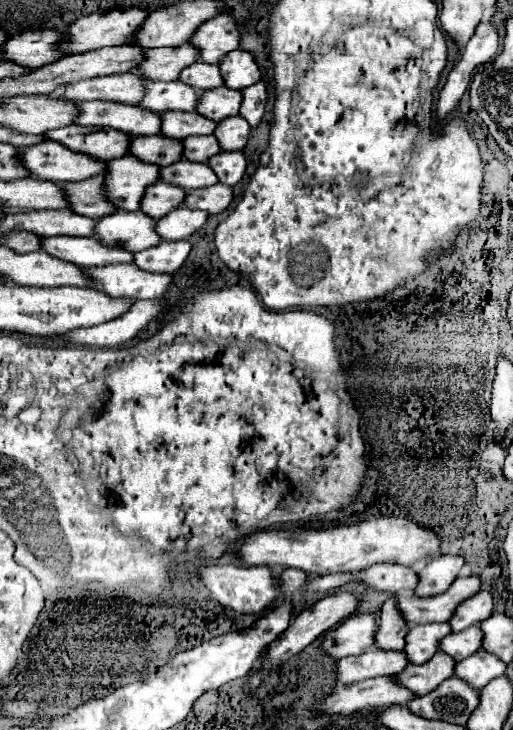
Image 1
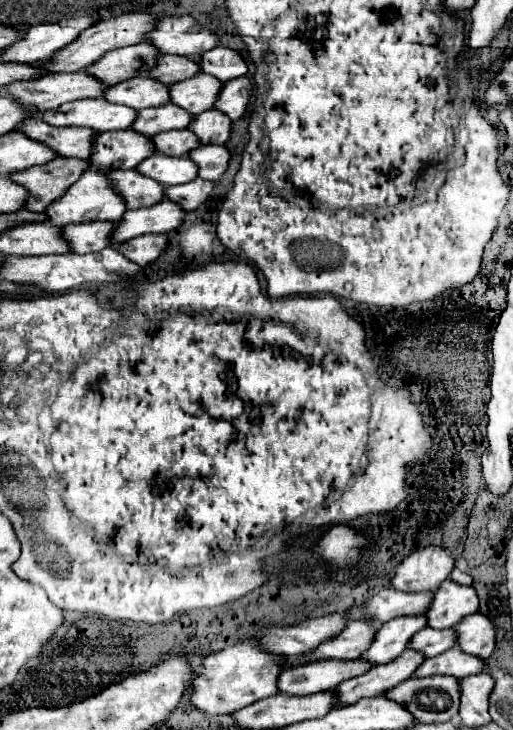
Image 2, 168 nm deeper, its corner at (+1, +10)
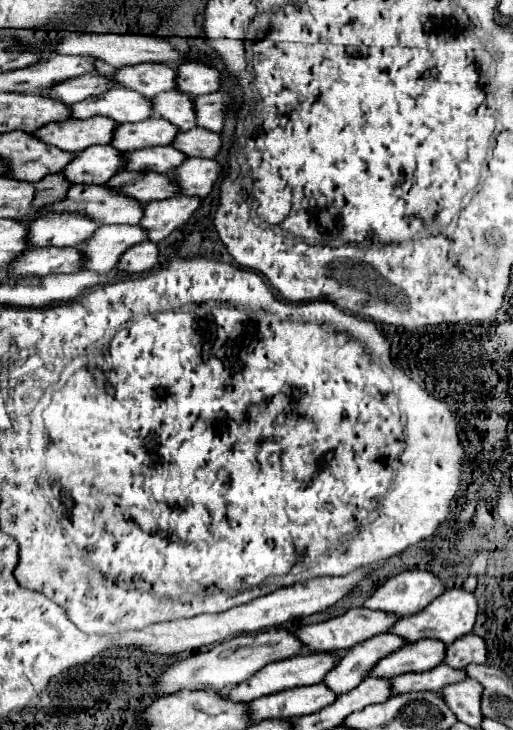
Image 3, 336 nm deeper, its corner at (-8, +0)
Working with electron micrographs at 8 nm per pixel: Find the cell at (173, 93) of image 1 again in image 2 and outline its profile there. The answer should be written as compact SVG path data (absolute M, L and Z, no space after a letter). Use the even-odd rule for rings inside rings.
M135 76L131 80L119 82L115 86L105 88L103 98L111 104L123 104L133 110L163 106L169 102L169 88L155 78Z

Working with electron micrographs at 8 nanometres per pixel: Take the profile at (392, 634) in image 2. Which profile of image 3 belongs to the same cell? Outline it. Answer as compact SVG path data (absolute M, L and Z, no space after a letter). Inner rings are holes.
M392 632L378 634L378 636L374 636L362 644L356 644L352 648L348 648L346 652L342 652L338 666L332 672L328 672L324 682L336 694L350 692L368 676L368 672L384 656L390 656L392 652L400 650L402 646L406 646L406 640L400 636L394 636Z

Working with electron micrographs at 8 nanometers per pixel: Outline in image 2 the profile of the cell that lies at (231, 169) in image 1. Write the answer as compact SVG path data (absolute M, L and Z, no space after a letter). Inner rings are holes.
M197 146L191 150L189 158L197 164L199 178L215 182L227 170L229 152L225 146Z

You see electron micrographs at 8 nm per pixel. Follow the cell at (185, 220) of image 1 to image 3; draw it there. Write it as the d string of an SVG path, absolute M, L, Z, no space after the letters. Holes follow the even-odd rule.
M140 224L100 226L100 230L92 236L92 240L88 240L82 246L84 256L86 256L84 268L92 268L94 272L108 272L116 268L120 256L128 248L146 240L148 240L148 232L144 232Z

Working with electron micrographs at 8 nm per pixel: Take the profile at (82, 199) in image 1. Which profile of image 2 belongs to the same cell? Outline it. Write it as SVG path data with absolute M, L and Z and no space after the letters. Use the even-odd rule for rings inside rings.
M55 158L47 162L47 166L31 166L31 170L9 174L9 178L11 182L23 186L29 192L25 208L43 212L53 200L67 192L67 188L73 186L73 182L79 180L85 168L87 160Z

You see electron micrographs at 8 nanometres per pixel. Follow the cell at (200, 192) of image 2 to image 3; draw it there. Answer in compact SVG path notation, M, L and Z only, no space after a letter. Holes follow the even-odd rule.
M174 196L158 202L148 202L144 208L144 220L140 226L148 230L148 238L152 242L160 242L172 230L184 226L190 216L202 206L200 196Z

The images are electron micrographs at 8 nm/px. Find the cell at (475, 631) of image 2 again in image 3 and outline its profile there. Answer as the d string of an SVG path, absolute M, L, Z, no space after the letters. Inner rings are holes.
M468 634L448 644L444 662L452 668L466 668L468 664L486 664L486 658L488 650L484 638L480 638L478 634Z

